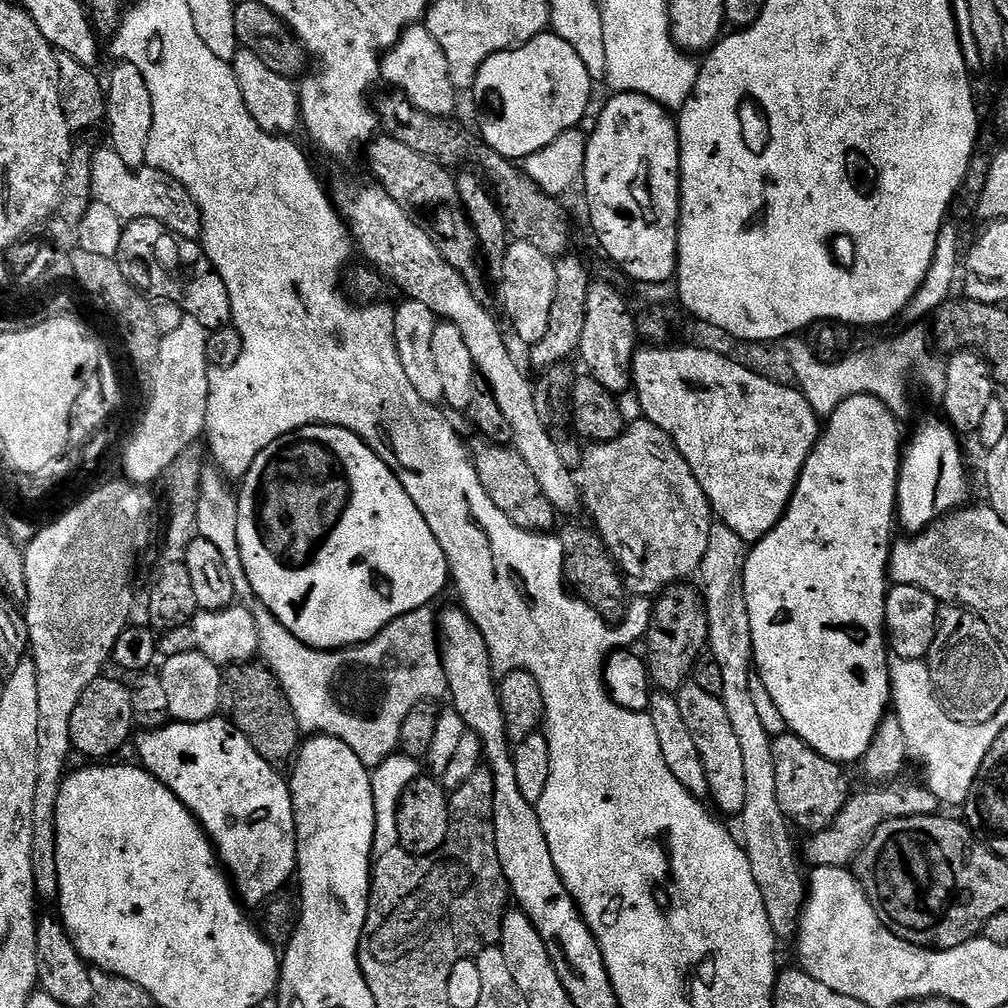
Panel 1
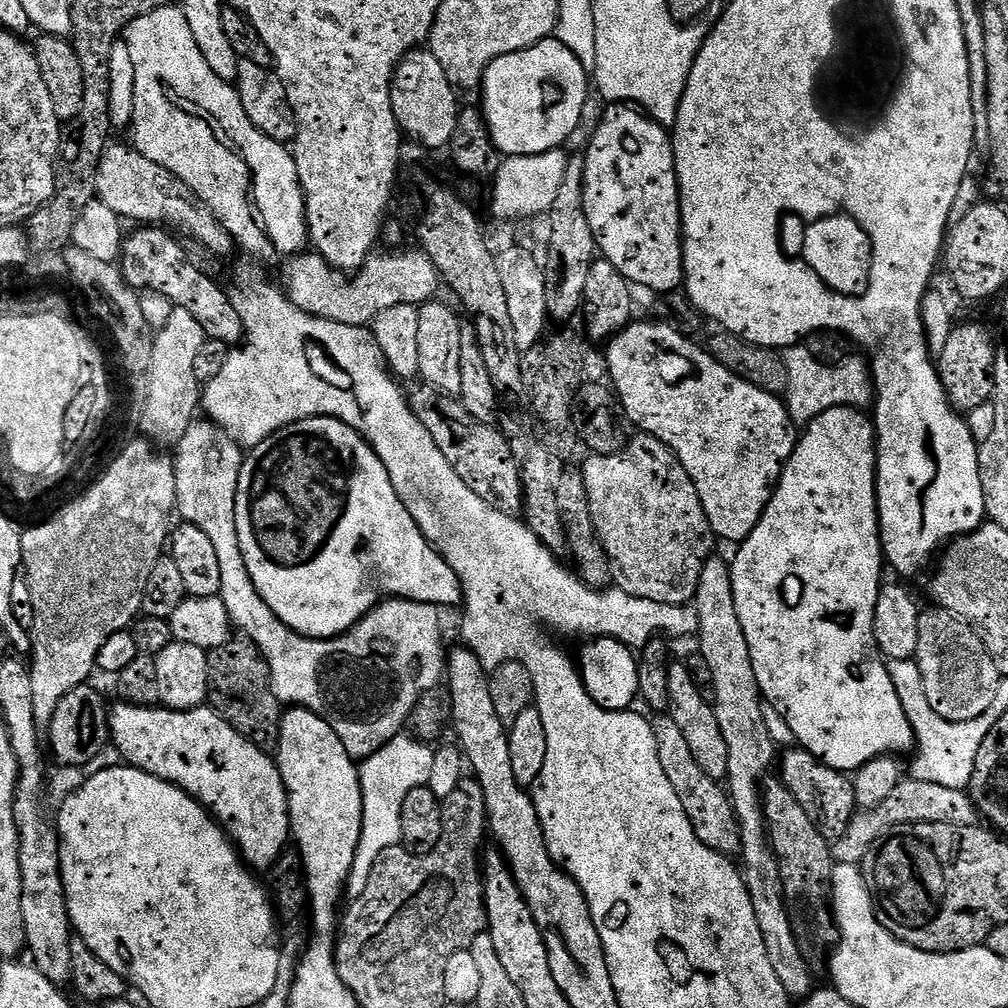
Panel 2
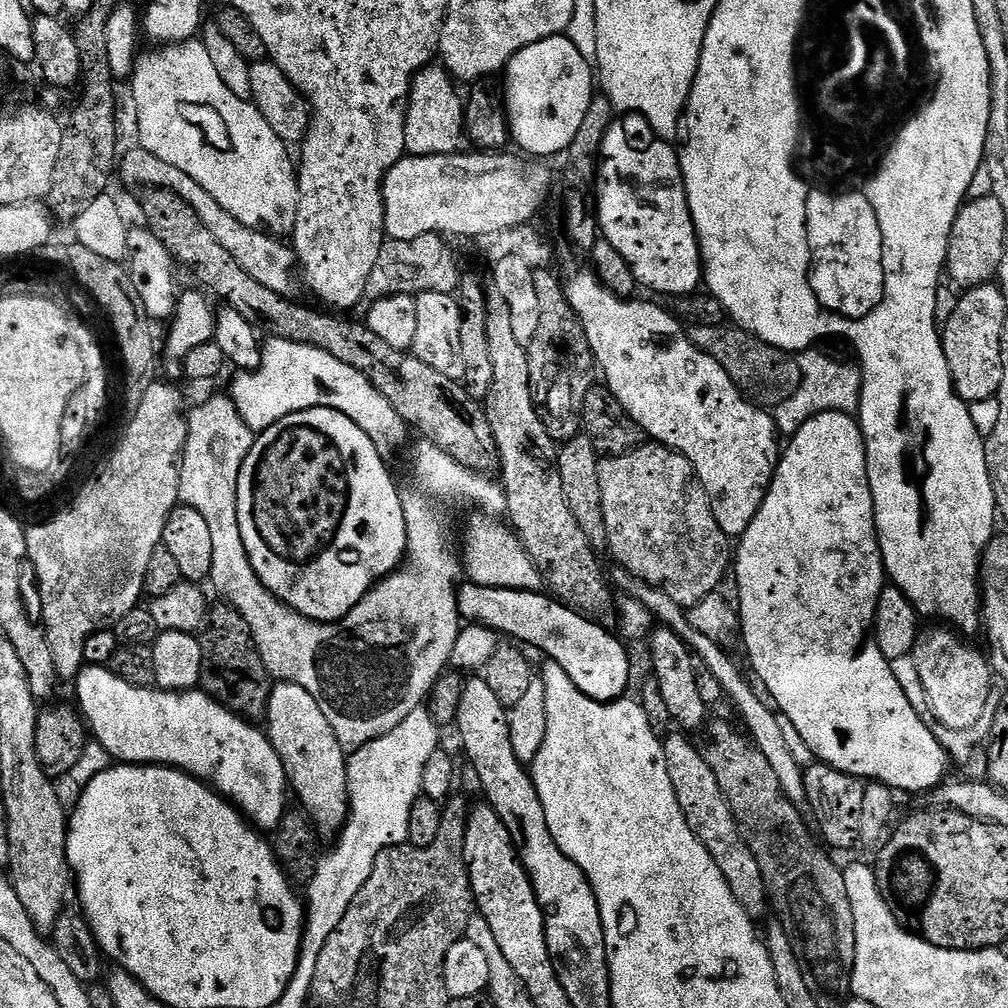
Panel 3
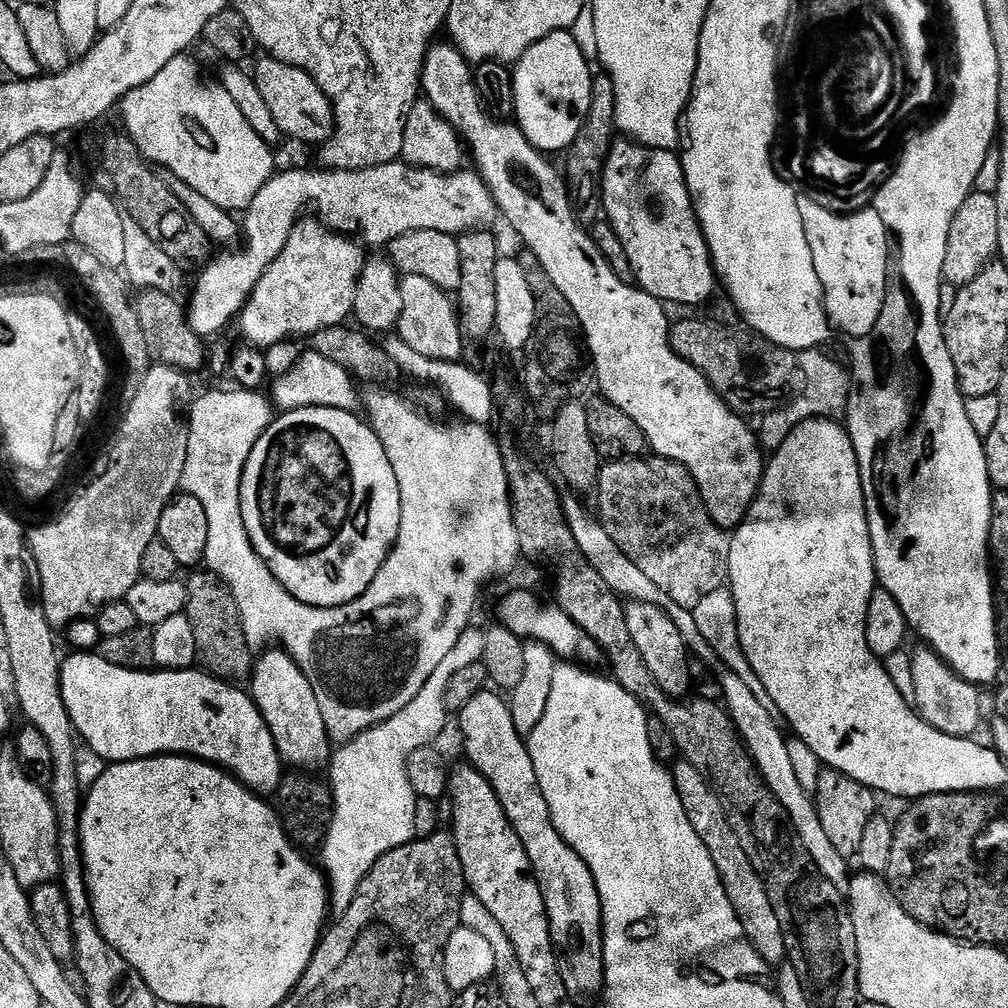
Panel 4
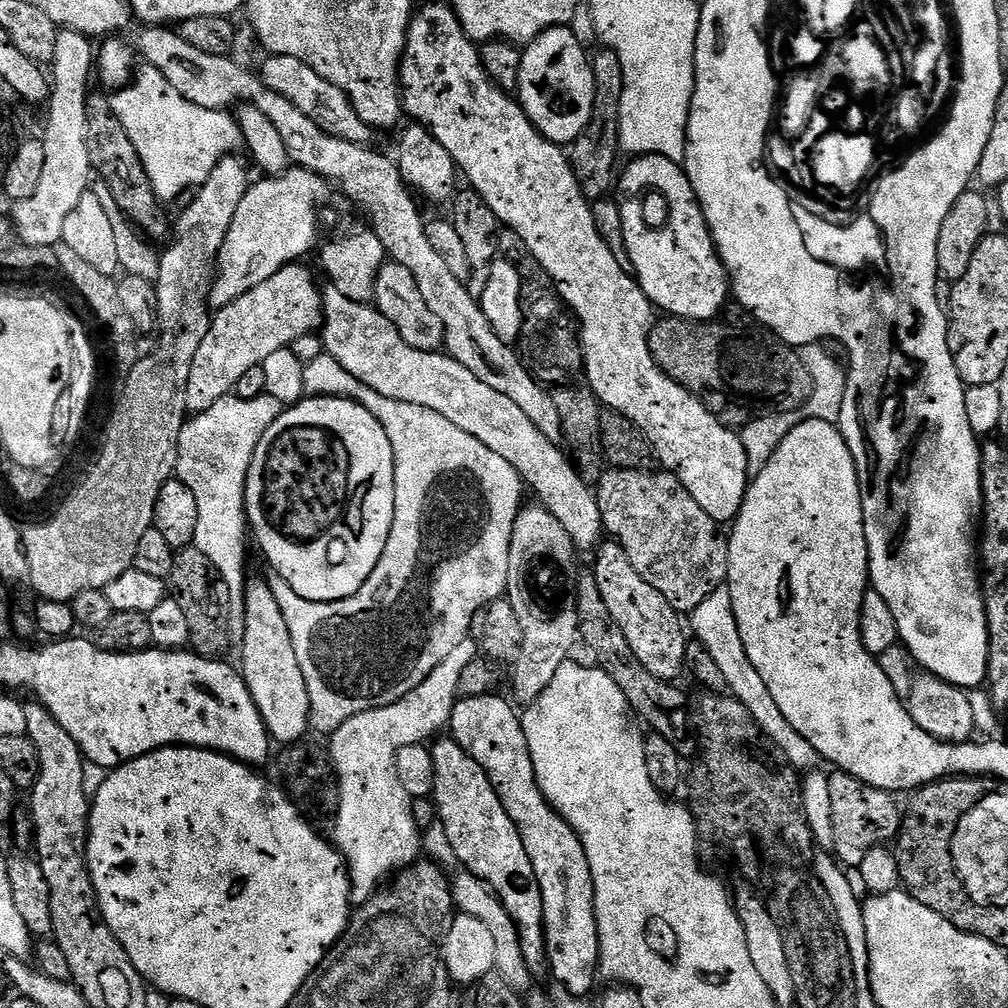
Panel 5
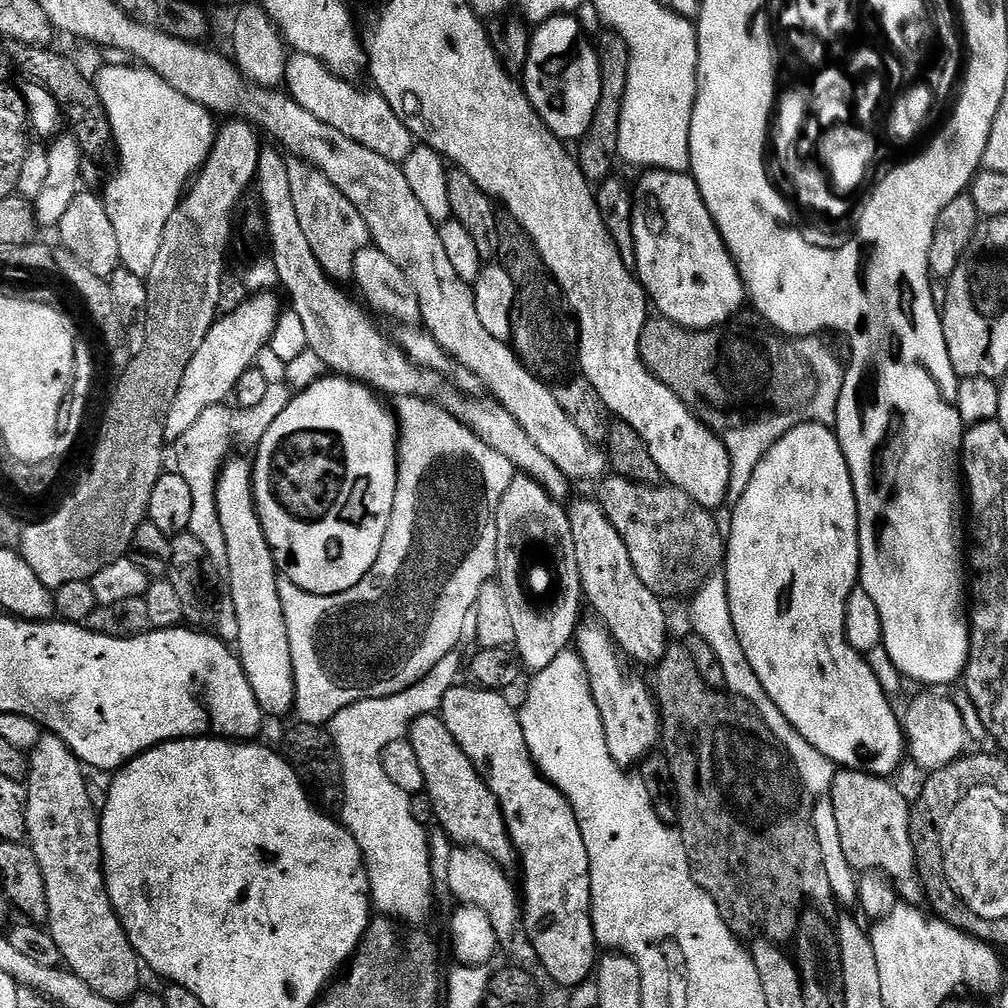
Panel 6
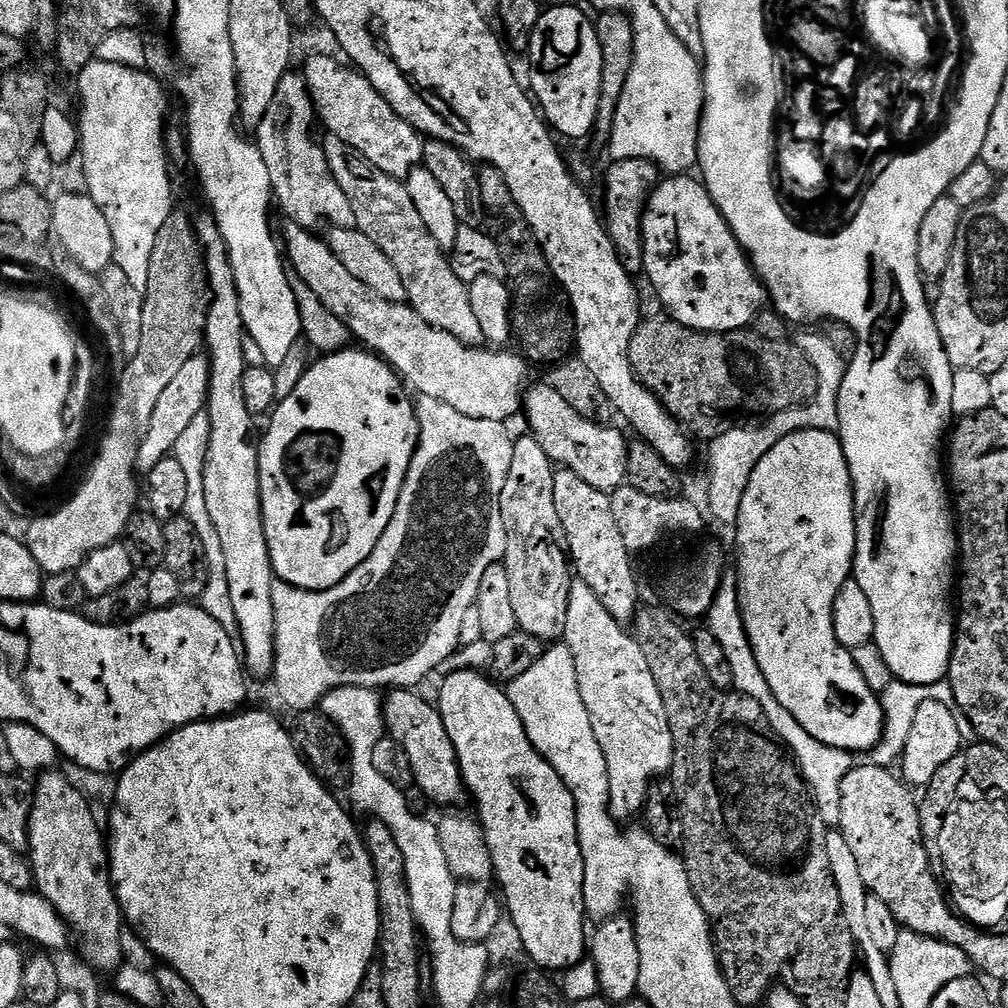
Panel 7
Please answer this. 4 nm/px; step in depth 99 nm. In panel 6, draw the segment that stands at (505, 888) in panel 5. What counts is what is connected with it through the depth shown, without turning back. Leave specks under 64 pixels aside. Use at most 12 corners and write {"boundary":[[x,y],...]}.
{"boundary":[[439,714],[406,738],[435,823],[501,868],[518,857],[498,798]]}

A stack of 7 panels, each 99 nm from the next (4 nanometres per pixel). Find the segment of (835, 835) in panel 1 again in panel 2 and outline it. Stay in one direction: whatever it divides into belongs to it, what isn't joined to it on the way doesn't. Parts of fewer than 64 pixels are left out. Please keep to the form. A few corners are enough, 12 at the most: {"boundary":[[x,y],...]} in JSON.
{"boundary":[[906,778],[857,811],[836,864],[863,865],[902,826],[976,826],[965,789]]}

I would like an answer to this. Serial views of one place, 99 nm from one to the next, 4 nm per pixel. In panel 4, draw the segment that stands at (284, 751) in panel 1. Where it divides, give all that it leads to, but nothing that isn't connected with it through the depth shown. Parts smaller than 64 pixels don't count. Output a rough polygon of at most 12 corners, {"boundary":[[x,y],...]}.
{"boundary":[[219,576],[187,577],[186,615],[199,663],[247,681],[254,650]]}

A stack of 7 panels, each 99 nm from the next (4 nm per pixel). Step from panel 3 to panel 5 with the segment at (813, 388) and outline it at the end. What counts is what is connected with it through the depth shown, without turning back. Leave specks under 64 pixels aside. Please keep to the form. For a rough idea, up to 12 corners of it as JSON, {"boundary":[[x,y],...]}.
{"boundary":[[820,342],[803,343],[817,392],[795,415],[739,429],[749,477],[807,420],[836,424],[848,373]]}

